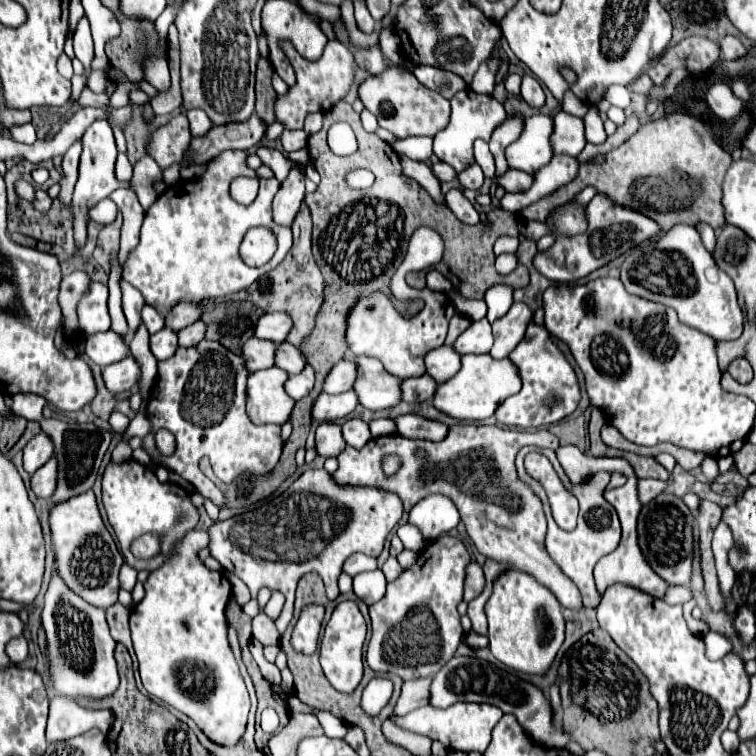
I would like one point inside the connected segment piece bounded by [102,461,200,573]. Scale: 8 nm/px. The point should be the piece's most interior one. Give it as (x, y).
(136, 502)

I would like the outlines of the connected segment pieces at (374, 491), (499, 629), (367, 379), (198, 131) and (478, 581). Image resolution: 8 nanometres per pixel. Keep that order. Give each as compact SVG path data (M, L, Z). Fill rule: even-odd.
M308 469L282 495L272 497L258 509L216 521L208 529L208 549L224 569L248 585L252 597L258 595L260 587L284 593L284 609L276 619L278 631L284 633L292 619L298 579L310 571L320 573L326 593L336 599L340 595L338 577L344 561L356 551L378 557L402 513L402 499L392 491L380 487L338 487L326 469ZM342 507L348 517L346 523Z
M508 567L494 581L492 595L484 607L488 617L488 649L504 665L524 673L544 673L564 643L562 605L554 593L532 575Z
M354 357L358 363L358 379L354 389L358 391L360 405L370 411L382 411L396 407L402 401L402 379L390 375L378 359Z
M190 109L190 111L186 111L186 117L190 121L190 131L194 137L206 135L212 127L212 121L208 119L208 115L202 109Z
M472 561L470 567L468 567L468 577L466 577L466 587L464 587L464 601L470 603L470 599L476 599L478 593L484 591L484 585L486 585L486 579L484 579L484 571L482 567Z

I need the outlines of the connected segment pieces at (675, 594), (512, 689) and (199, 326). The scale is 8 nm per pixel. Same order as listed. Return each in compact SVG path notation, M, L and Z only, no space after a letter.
M670 587L670 591L666 591L664 595L664 601L670 605L684 605L690 599L692 599L692 591L688 587Z
M454 657L454 659L450 659L450 663L446 663L446 667L442 667L442 671L438 671L438 675L434 675L430 695L432 695L434 707L450 707L458 701L488 703L488 705L500 707L504 713L514 715L518 719L518 723L526 729L526 733L530 733L530 737L534 741L538 741L546 747L560 749L572 741L572 737L560 725L554 725L552 705L540 687L518 677L514 671L510 677L510 671L504 671L504 669L496 667L494 663L478 659L478 657Z
M196 321L192 325L188 325L186 329L178 331L178 343L182 347L194 347L196 343L200 343L206 335L206 323L204 321Z

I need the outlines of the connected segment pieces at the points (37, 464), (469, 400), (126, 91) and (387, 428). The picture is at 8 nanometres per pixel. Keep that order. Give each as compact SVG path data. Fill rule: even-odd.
M38 433L28 441L24 447L24 469L32 475L36 469L40 469L50 457L54 455L54 443L48 435Z
M490 353L486 355L464 355L462 357L462 369L442 383L434 395L434 407L442 413L458 419L458 421L482 421L494 415L498 409L498 403L502 403L506 397L518 393L522 387L520 371L518 367L508 359L494 359Z
M120 83L116 87L116 91L110 95L110 103L112 107L122 107L122 105L128 105L130 103L130 93L132 91L138 91L140 85L136 83Z
M374 419L370 421L370 431L372 431L372 437L382 437L382 435L396 433L396 427L392 419Z

